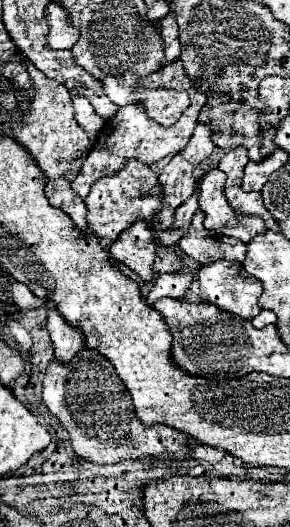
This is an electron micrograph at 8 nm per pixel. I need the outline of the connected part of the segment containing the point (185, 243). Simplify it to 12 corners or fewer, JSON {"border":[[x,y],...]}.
{"border":[[203,211],[193,215],[177,247],[199,263],[245,257],[245,243],[213,241]]}

